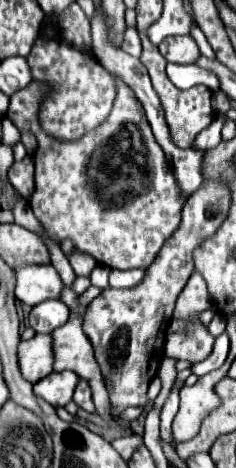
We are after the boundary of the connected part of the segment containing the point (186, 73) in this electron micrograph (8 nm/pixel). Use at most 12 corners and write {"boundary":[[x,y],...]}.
{"boundary":[[168,63],[168,79],[180,87],[218,89],[212,71]]}

